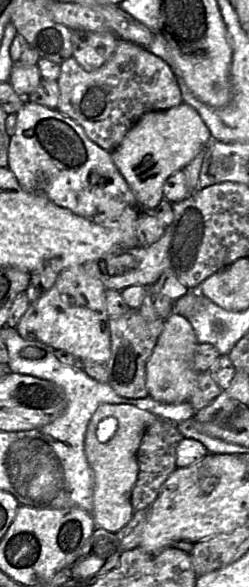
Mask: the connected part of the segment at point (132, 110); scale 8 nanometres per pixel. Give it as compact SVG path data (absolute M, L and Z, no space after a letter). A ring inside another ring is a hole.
M118 41L113 55L99 69L83 70L74 58L60 65L60 92L56 110L80 125L90 140L106 151L119 146L134 123L145 113L167 110L182 102L171 68L145 47Z

